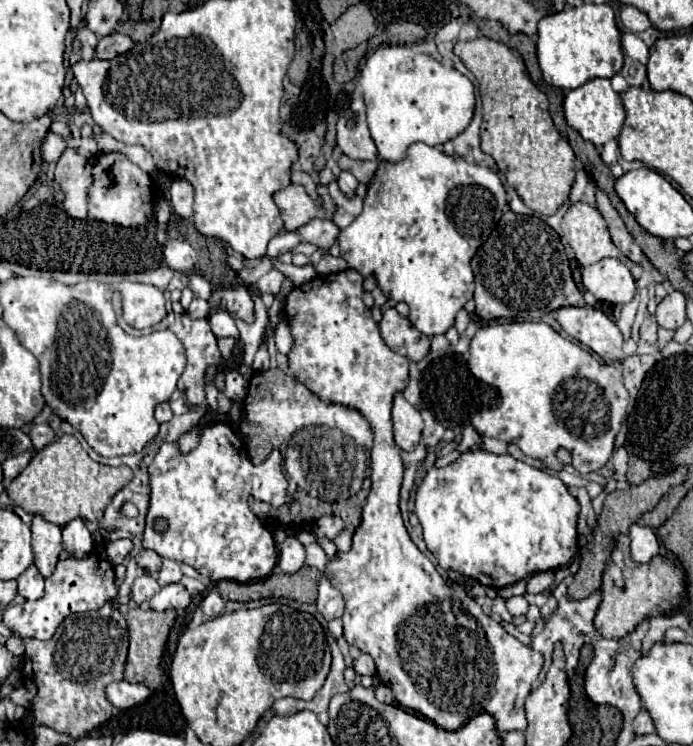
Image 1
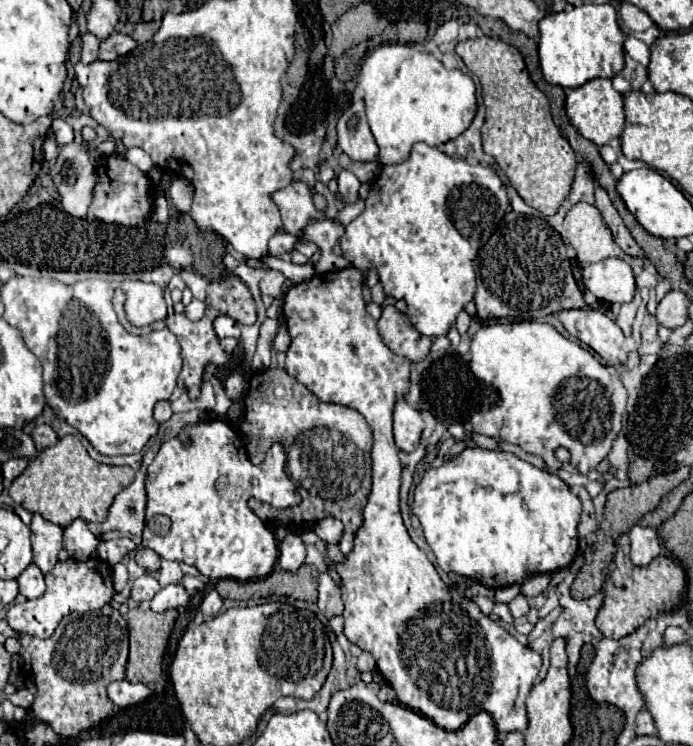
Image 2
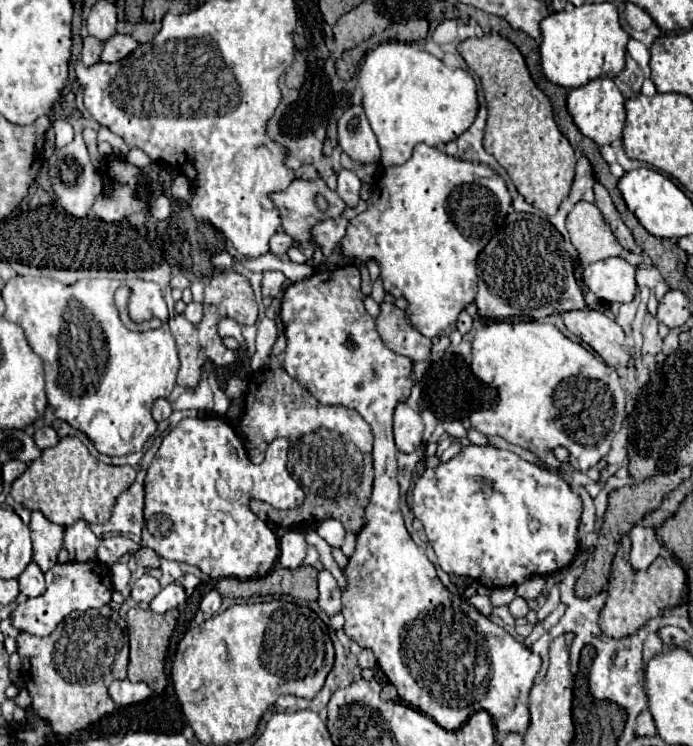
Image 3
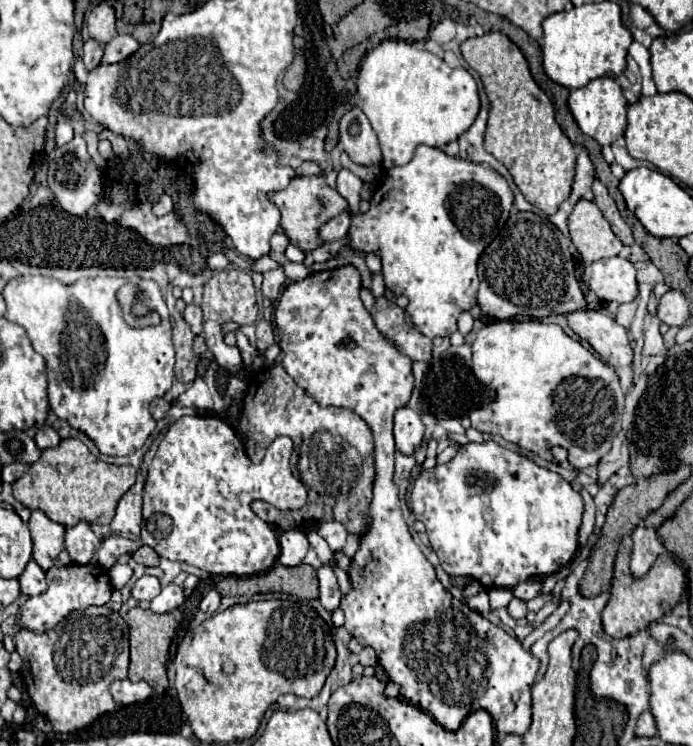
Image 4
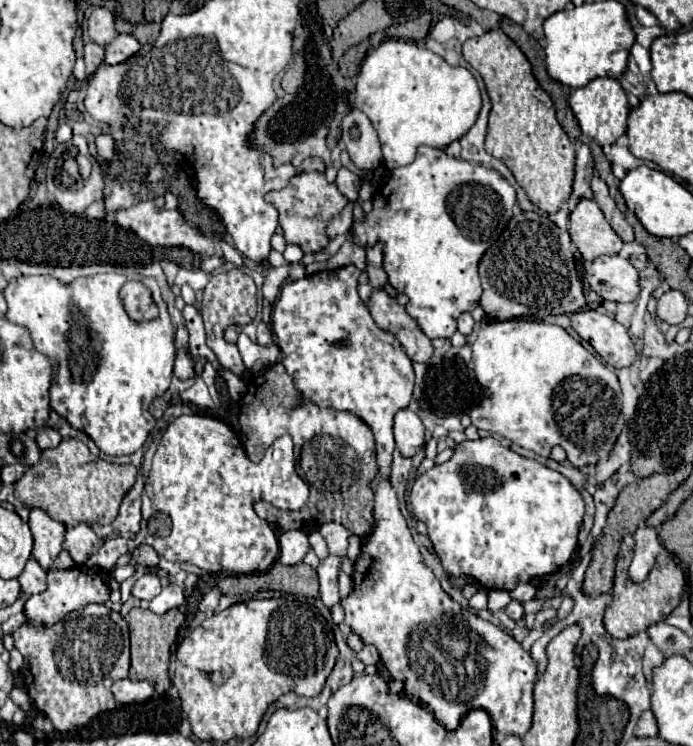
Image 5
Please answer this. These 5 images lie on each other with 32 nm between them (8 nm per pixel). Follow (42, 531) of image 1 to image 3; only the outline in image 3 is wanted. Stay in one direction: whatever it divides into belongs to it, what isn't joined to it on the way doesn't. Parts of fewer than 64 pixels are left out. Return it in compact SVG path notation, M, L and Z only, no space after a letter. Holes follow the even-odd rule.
M32 512L30 520L32 544L34 544L34 562L42 572L48 572L58 558L64 542L64 528L50 522L42 512Z

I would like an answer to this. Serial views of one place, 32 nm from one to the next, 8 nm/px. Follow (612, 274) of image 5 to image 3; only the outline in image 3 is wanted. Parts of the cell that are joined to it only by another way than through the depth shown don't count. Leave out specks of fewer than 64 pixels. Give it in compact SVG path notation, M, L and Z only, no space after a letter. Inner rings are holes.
M608 258L584 268L584 284L606 302L632 302L636 294L636 268L624 258Z

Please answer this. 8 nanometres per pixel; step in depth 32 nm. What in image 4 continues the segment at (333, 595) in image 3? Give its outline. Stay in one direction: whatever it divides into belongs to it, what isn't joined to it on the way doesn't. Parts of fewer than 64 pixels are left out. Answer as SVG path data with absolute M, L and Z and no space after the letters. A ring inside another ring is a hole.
M336 558L330 560L330 566L318 568L318 580L320 580L320 602L328 612L334 612L334 608L340 606L340 590L334 574Z

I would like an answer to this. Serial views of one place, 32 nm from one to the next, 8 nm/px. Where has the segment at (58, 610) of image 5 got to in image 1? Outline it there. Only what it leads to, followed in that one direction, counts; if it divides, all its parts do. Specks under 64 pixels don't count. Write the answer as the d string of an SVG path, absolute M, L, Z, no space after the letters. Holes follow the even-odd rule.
M90 554L88 558L76 560L60 560L52 572L52 576L46 578L46 592L40 600L24 602L18 606L8 606L3 614L3 623L20 638L38 638L38 640L50 640L60 622L74 612L88 612L88 610L100 610L106 602L114 600L118 594L116 582L114 582L114 566L106 562L100 554Z

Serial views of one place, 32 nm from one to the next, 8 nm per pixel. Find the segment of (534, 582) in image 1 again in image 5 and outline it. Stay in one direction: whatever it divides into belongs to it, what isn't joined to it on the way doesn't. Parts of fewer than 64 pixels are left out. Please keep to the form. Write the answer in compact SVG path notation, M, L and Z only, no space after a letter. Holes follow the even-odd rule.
M518 584L518 586L510 592L510 598L524 604L524 602L532 600L534 594L536 594L536 586L532 586L532 584Z

